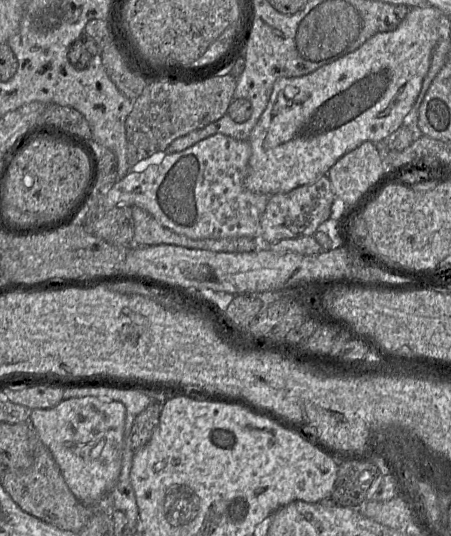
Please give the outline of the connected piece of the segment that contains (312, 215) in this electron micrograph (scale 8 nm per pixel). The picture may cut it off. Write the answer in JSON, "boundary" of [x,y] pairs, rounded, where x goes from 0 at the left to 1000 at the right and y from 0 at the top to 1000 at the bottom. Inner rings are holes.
{"boundary":[[[725,326],[641,358],[599,366],[576,410],[576,451],[583,457],[599,457],[625,446],[694,440],[712,418],[732,407],[734,388],[745,369]]]}

